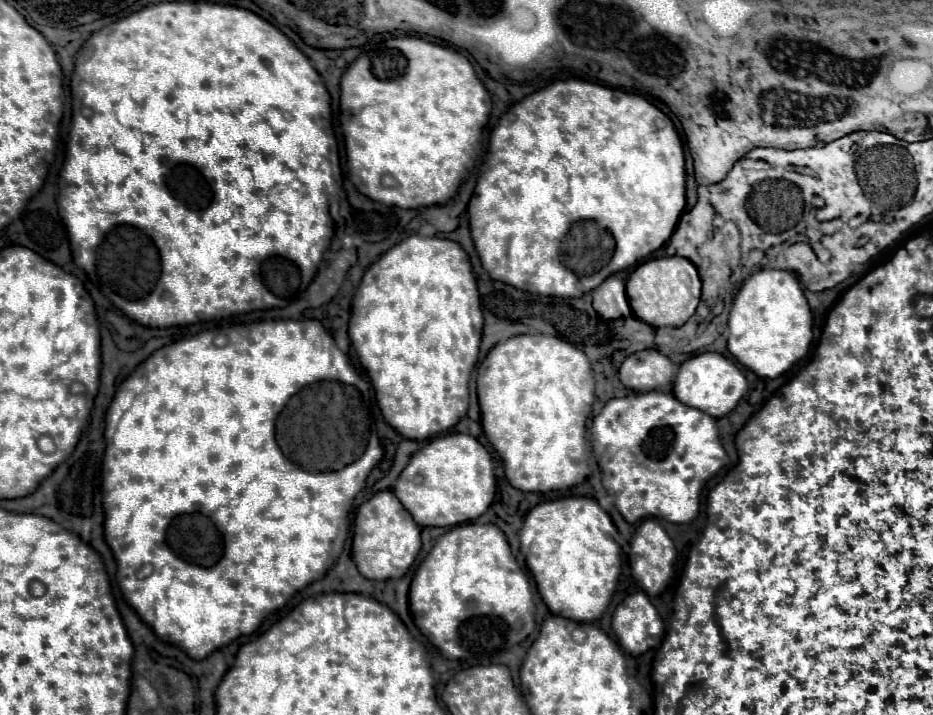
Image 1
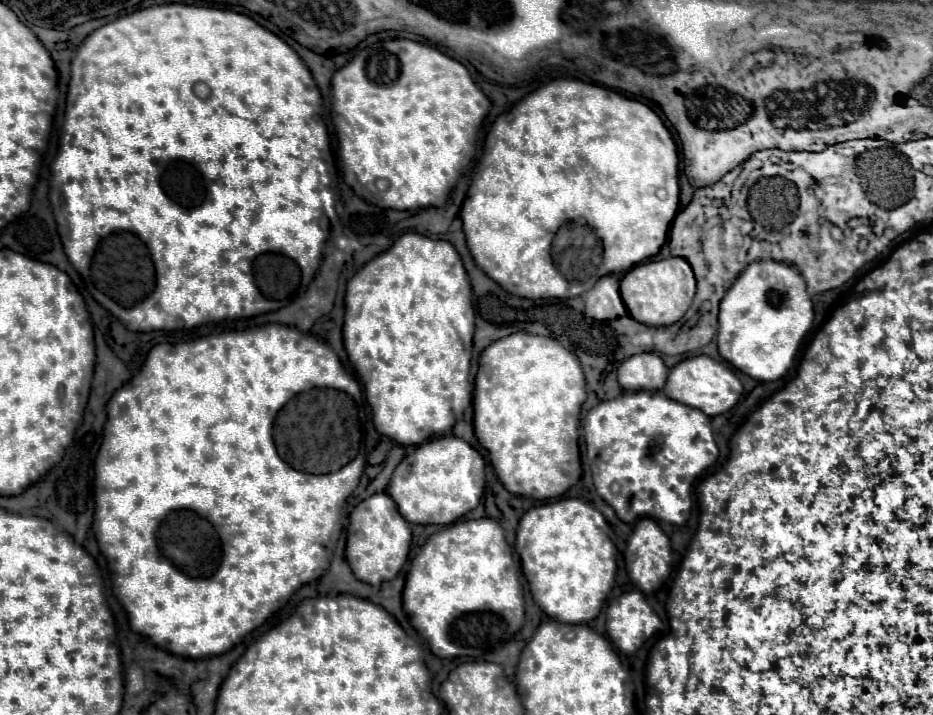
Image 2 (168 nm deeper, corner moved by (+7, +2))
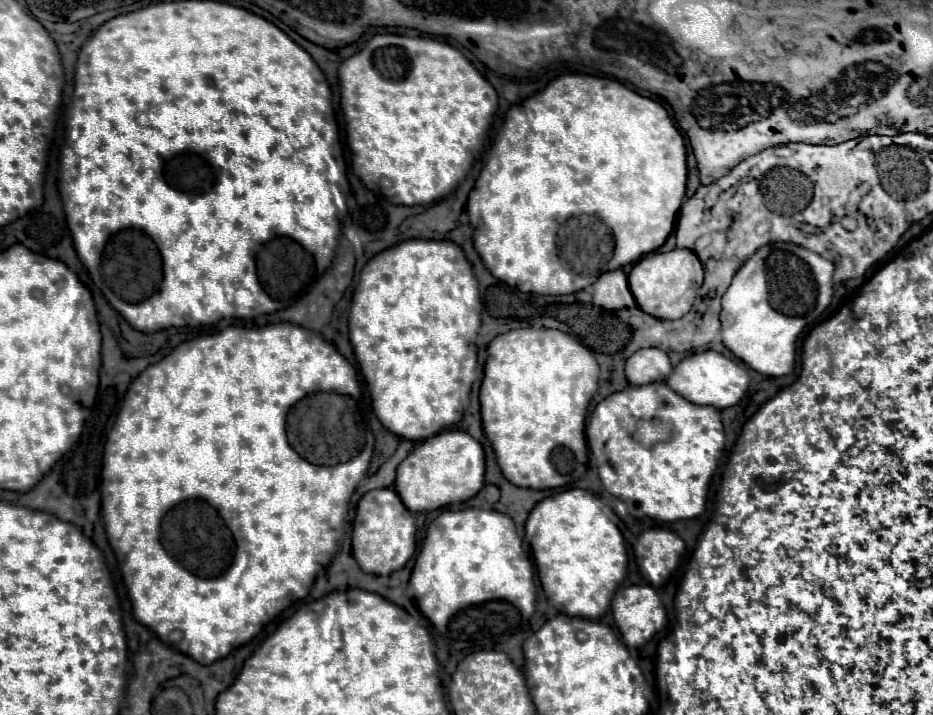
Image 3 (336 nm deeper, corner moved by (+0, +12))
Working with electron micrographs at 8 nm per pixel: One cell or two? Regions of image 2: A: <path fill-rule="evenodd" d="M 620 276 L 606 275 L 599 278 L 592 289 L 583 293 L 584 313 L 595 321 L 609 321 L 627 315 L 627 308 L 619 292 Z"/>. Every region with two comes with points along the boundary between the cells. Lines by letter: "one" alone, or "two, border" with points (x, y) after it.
A: one

